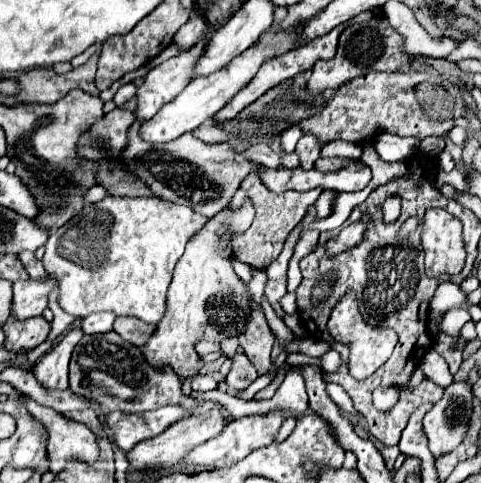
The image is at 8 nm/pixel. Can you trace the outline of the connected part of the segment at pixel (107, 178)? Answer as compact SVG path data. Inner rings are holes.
M114 109L110 113L106 113L100 121L92 123L92 127L88 131L84 131L84 135L80 135L78 139L78 149L76 155L80 155L80 159L92 159L92 163L96 163L96 179L100 179L98 185L104 185L104 189L112 195L112 197L152 197L152 193L148 191L148 187L144 187L144 183L140 183L136 179L136 175L132 175L130 171L126 171L126 167L122 165L122 151L128 145L128 129L134 123L134 111L124 111L124 109Z

